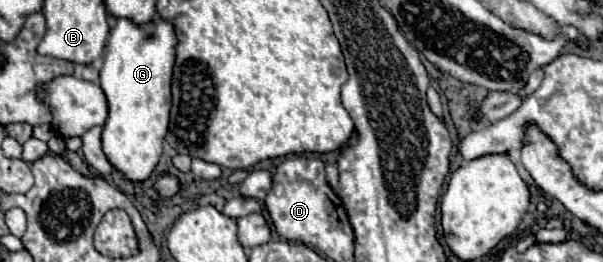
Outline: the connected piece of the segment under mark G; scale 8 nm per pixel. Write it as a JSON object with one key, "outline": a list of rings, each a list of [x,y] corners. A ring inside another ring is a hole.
{"outline":[[[120,18],[116,28],[110,32],[106,52],[104,52],[104,66],[100,70],[100,88],[108,100],[108,118],[102,126],[102,150],[110,164],[124,174],[130,182],[144,182],[150,178],[158,160],[162,156],[162,144],[168,132],[170,120],[170,80],[172,80],[172,66],[174,66],[174,46],[176,36],[172,24],[164,22],[162,18],[154,18],[148,24],[136,26],[126,18]]]}

